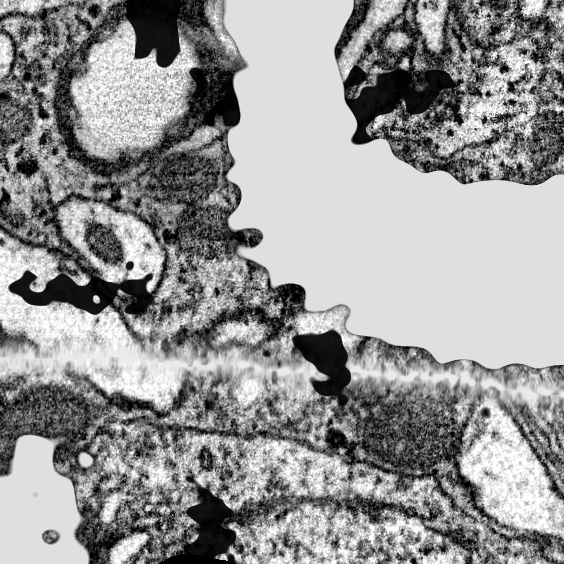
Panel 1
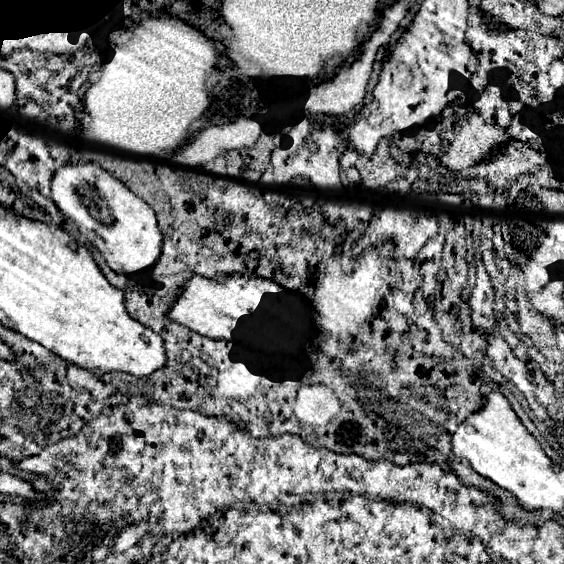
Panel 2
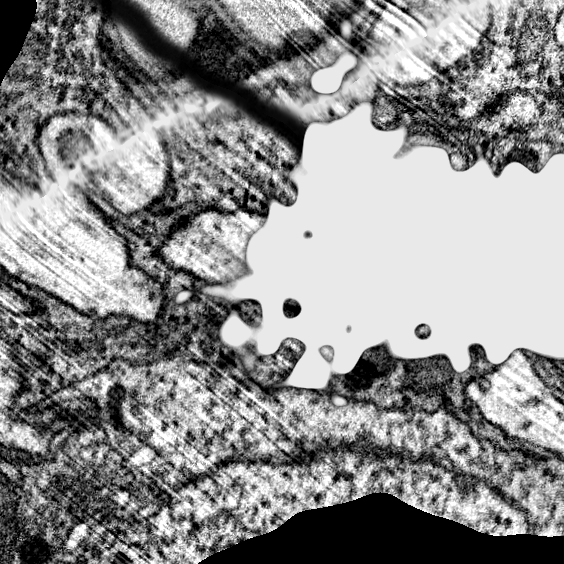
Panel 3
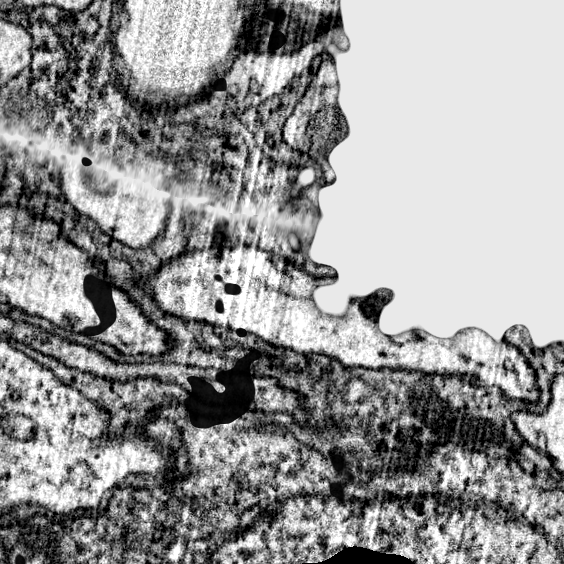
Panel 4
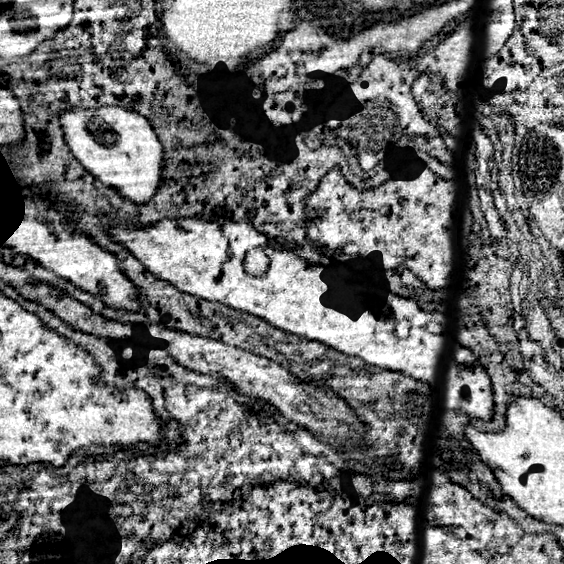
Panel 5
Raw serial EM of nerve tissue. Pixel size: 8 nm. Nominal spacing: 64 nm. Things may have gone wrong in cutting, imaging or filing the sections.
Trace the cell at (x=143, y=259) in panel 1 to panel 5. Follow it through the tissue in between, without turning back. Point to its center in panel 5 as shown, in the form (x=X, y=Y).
(x=118, y=146)

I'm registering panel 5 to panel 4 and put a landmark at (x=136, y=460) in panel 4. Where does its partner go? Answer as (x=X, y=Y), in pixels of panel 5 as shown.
(x=106, y=418)

